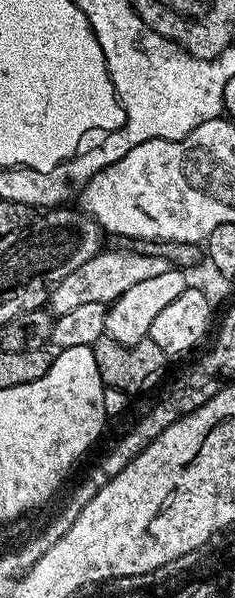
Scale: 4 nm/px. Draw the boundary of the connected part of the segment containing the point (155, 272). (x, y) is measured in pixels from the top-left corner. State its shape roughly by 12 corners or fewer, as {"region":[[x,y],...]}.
{"region":[[102,249],[53,287],[54,315],[112,304],[170,273],[163,256]]}

